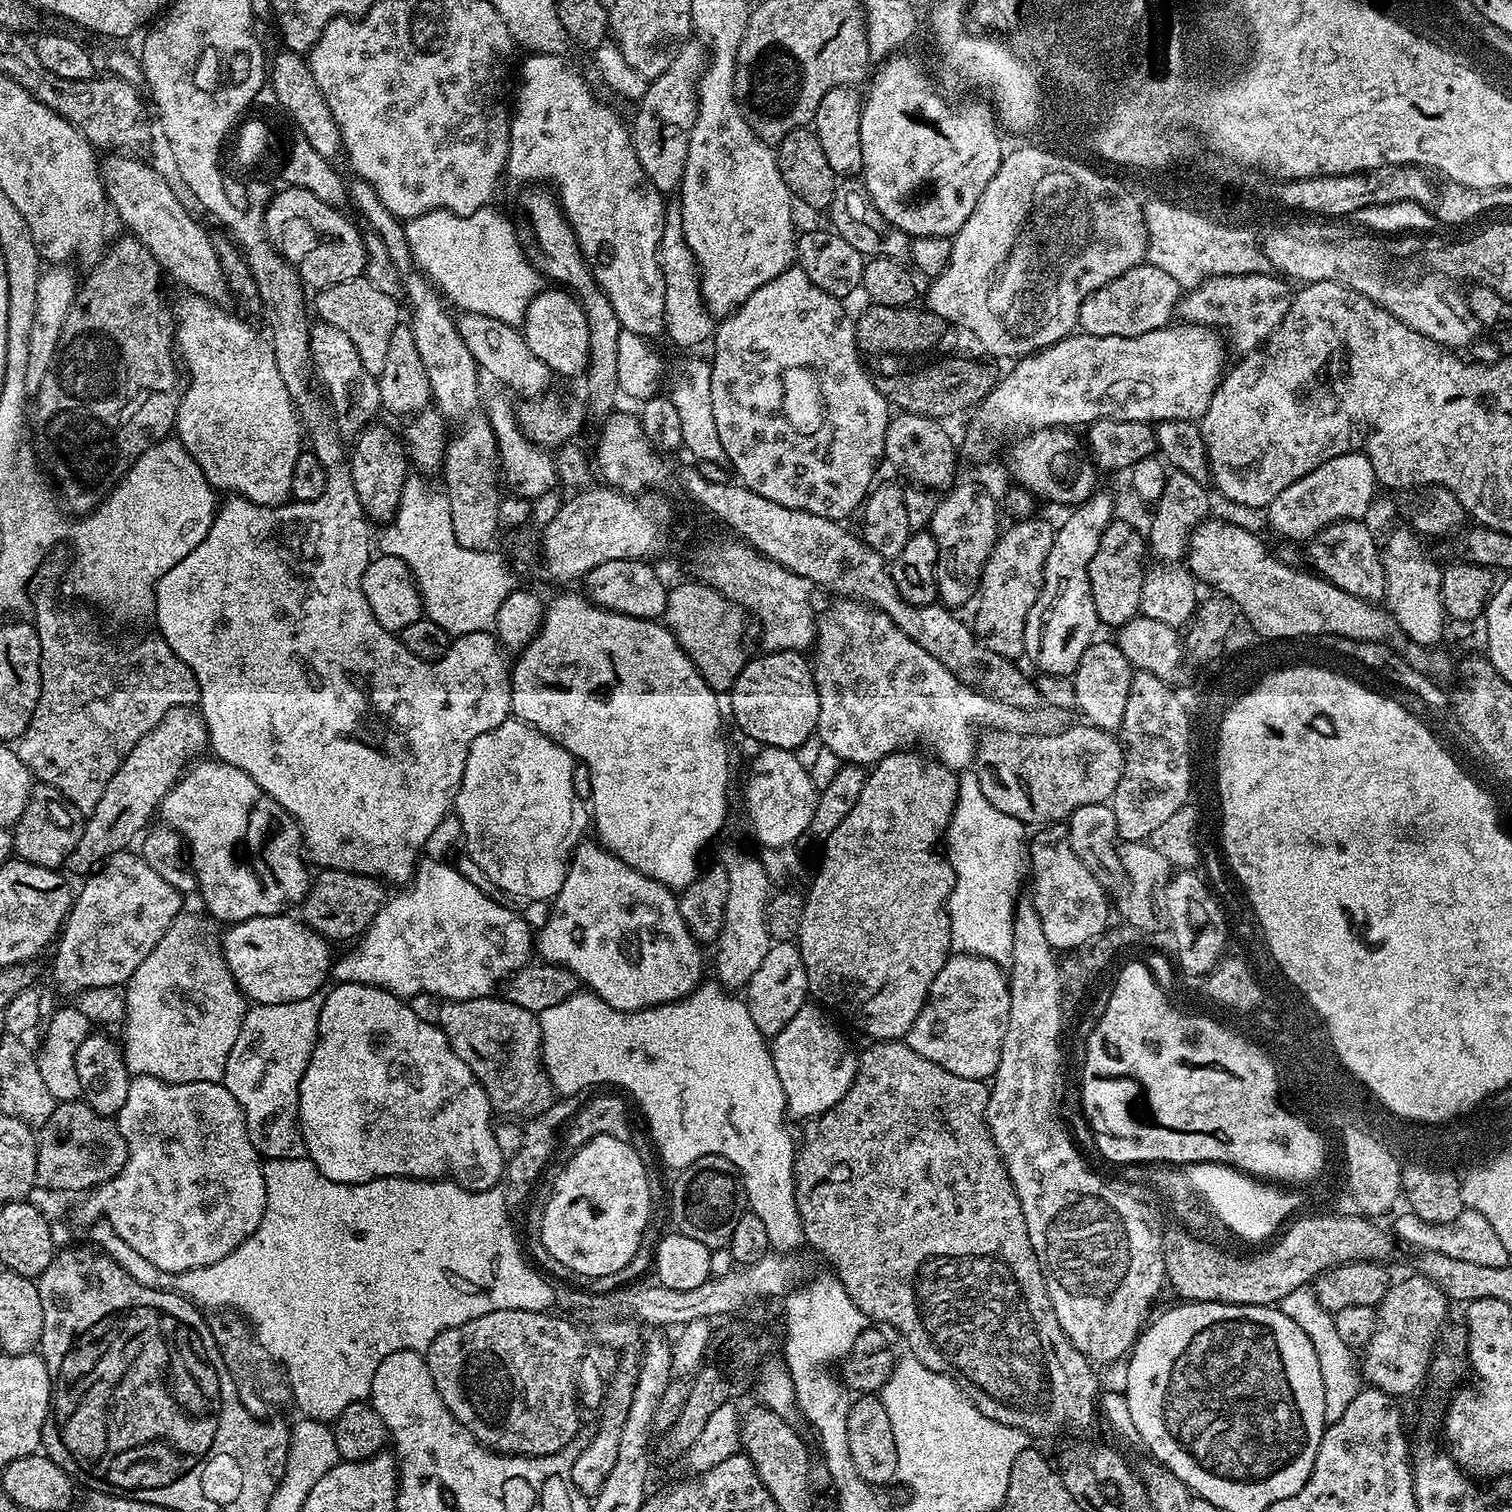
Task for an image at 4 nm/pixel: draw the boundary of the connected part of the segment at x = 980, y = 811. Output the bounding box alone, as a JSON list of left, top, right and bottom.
[946,770,1026,966]

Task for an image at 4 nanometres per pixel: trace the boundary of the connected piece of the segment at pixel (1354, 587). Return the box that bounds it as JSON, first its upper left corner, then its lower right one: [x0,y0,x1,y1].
[1307,520,1386,602]

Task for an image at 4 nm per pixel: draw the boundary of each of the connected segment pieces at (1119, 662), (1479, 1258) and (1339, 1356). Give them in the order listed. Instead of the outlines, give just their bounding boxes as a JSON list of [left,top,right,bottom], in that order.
[[1072,640,1134,732],[1396,1208,1510,1266],[1278,1286,1362,1425]]

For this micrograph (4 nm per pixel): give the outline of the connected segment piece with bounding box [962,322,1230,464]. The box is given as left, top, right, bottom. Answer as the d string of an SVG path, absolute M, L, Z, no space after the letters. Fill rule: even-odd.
M1176 322L1166 328L1150 330L1150 334L1137 336L1091 336L1089 332L1077 331L1049 348L1042 348L1031 356L1019 357L1013 363L1016 365L999 377L988 396L971 413L972 421L964 432L963 459L965 456L976 464L990 459L992 440L1007 432L1020 434L1037 428L1072 430L1077 427L1075 424L1087 426L1095 420L1125 420L1143 424L1161 420L1199 421L1208 413L1210 402L1220 388L1229 363L1228 356L1230 352L1225 337L1217 329L1204 324Z

